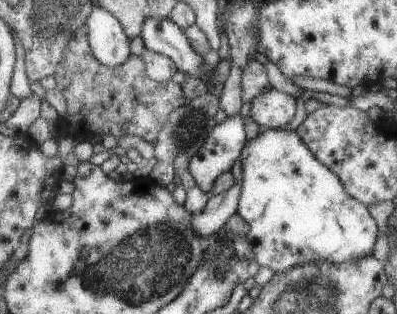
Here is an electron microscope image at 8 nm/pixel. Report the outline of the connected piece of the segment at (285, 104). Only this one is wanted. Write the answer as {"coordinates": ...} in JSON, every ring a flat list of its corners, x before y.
{"coordinates":[[273,88,251,101,249,115,261,129,280,129,293,119,296,111,296,98]]}

